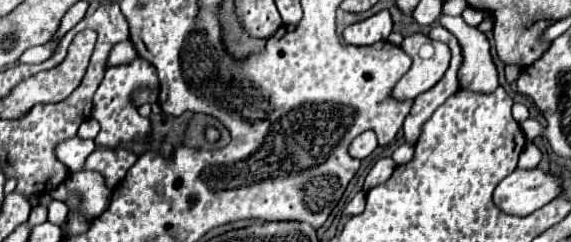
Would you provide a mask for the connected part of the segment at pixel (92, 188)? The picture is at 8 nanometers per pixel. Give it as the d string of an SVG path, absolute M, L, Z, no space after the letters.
M96 171L72 173L66 179L66 187L82 197L82 209L88 217L98 217L110 203L110 189L104 175Z

